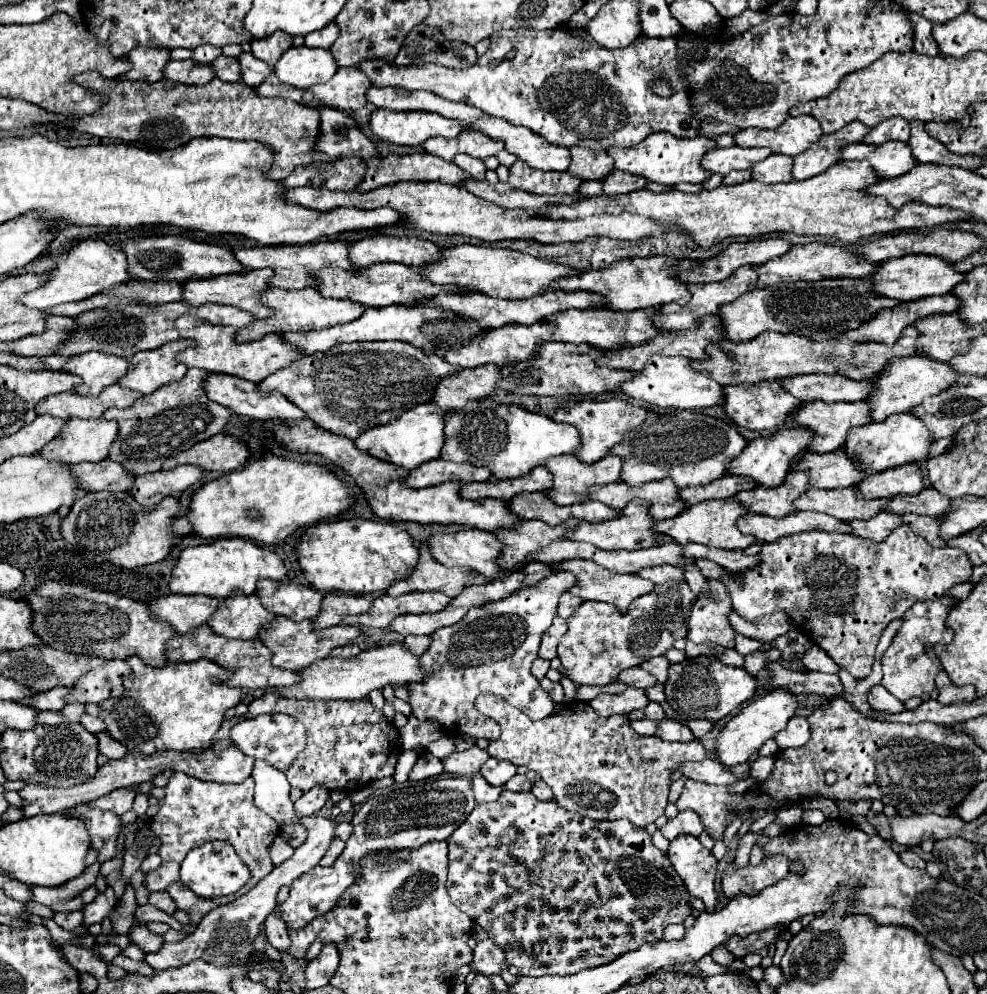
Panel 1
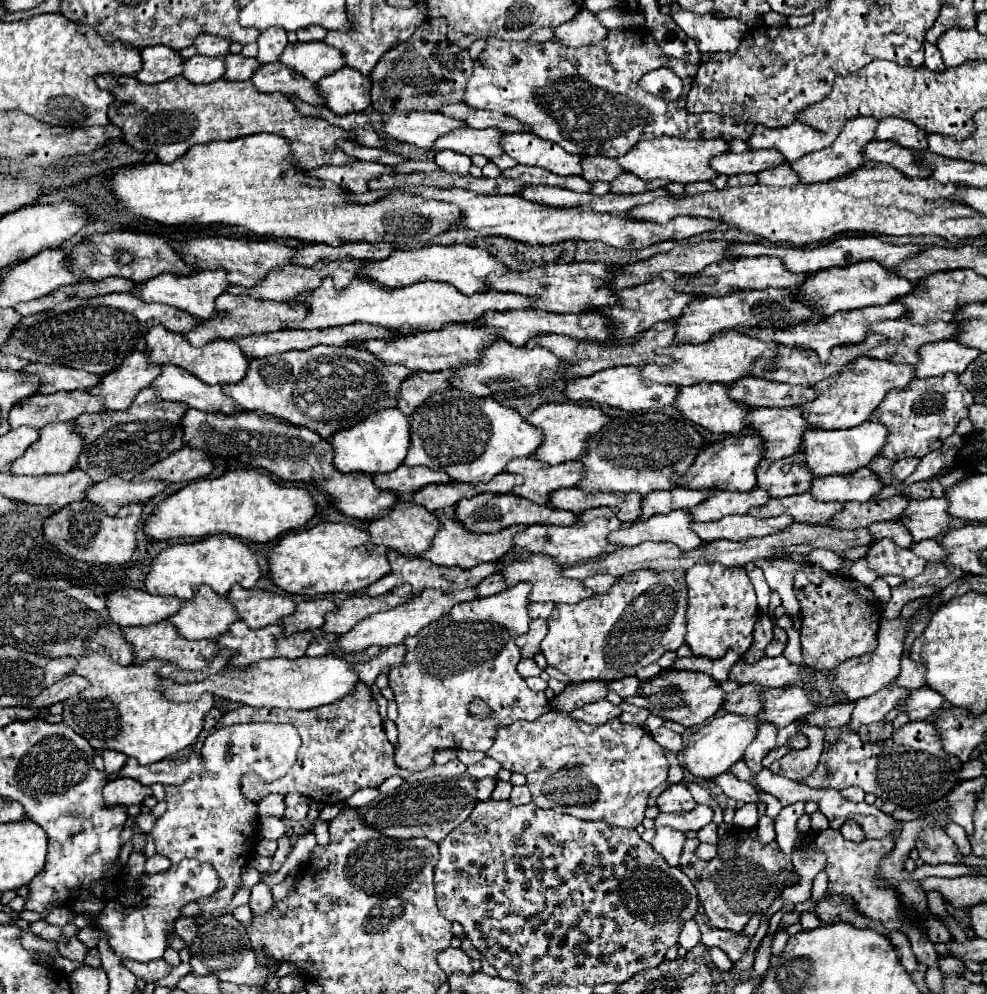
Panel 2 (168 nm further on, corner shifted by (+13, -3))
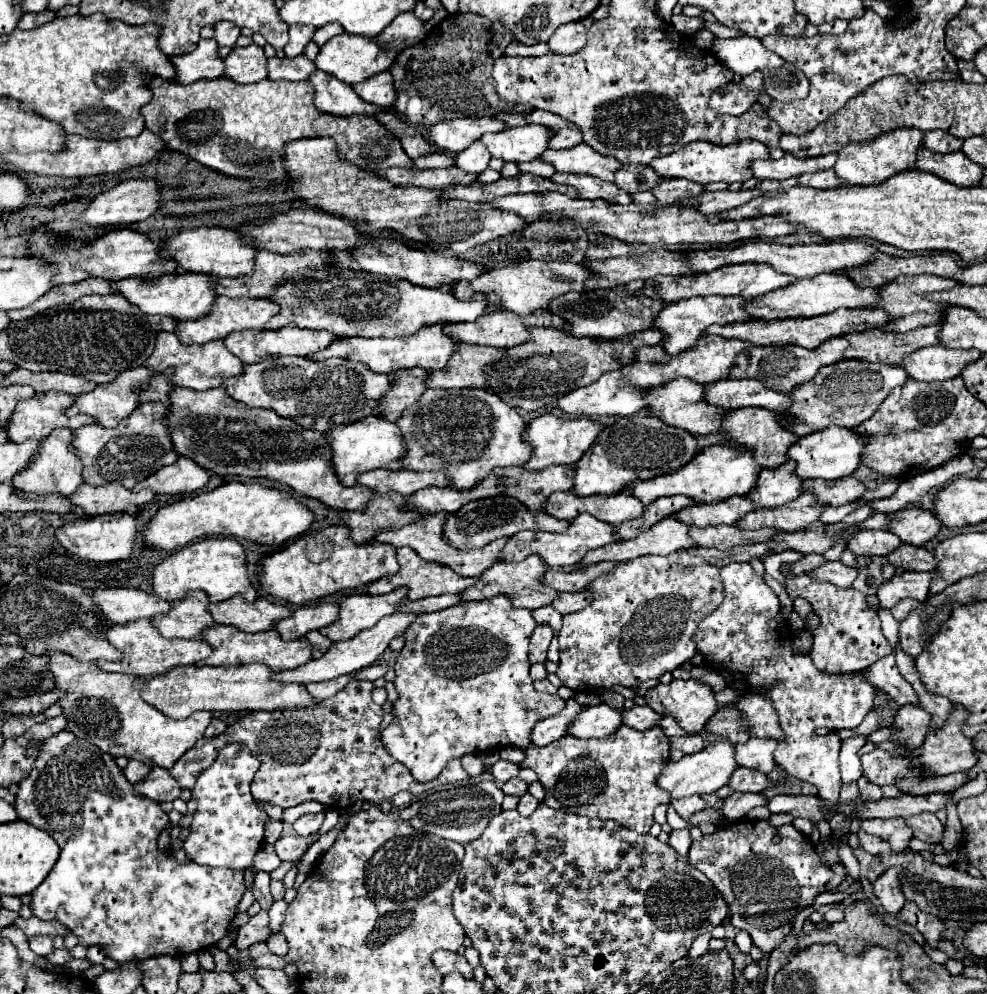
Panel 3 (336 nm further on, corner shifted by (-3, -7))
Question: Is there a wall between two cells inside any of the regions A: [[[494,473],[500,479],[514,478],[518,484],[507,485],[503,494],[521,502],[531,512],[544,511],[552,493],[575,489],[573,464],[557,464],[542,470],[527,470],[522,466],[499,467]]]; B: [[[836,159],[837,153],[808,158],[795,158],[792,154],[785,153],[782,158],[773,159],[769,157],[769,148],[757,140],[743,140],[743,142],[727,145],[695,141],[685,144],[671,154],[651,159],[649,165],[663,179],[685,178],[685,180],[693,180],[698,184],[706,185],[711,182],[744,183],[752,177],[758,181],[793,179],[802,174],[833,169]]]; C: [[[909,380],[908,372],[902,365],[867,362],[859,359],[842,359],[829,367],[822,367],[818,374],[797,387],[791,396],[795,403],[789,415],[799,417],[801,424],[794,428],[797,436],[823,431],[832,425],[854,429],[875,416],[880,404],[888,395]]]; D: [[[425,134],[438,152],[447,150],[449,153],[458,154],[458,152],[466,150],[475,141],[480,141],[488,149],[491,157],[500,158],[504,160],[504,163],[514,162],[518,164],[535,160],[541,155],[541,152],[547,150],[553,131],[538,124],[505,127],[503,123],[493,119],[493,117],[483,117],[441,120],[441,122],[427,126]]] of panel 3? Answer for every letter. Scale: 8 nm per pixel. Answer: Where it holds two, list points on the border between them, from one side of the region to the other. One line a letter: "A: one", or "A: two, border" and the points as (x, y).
A: one
B: two, border (768, 157), (755, 159), (750, 164), (753, 176)
C: one
D: two, border (505, 128), (500, 131), (486, 132), (479, 140)

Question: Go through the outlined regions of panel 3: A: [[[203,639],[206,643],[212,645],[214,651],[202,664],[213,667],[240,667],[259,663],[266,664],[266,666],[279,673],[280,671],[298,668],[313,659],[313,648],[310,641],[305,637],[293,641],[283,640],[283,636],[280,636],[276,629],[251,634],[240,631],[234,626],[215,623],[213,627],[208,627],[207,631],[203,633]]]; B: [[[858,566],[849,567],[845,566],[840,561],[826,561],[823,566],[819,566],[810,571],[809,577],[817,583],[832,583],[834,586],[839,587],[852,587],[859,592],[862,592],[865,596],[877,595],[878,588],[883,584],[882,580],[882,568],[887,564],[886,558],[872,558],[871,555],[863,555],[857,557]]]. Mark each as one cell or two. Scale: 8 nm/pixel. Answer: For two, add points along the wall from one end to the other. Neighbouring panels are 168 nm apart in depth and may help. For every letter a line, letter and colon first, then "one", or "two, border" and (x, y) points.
A: one
B: two, border (871, 557), (870, 562), (851, 582), (852, 586)

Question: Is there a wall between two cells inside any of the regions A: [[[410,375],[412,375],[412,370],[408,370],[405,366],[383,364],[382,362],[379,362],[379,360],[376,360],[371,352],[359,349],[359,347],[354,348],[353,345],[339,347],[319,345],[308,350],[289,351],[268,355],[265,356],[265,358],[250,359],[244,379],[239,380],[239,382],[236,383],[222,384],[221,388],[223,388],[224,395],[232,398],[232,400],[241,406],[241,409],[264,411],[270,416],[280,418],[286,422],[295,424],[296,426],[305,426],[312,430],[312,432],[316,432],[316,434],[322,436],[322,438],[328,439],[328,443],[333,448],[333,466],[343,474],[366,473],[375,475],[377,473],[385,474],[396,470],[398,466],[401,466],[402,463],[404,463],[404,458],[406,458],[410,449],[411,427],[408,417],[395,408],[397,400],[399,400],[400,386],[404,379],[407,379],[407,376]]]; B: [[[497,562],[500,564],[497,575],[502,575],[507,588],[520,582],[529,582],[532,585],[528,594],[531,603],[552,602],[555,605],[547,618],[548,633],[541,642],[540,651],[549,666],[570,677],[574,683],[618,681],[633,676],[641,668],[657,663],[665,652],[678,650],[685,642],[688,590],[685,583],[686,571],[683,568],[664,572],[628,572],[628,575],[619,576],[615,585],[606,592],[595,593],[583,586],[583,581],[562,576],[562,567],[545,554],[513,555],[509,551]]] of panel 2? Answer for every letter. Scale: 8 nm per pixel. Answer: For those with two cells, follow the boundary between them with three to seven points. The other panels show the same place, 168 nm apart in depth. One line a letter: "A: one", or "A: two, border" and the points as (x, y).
A: two, border (394, 407), (384, 407), (374, 411), (365, 419), (349, 427), (337, 430), (327, 438)
B: two, border (595, 594), (575, 603), (561, 602), (555, 605)

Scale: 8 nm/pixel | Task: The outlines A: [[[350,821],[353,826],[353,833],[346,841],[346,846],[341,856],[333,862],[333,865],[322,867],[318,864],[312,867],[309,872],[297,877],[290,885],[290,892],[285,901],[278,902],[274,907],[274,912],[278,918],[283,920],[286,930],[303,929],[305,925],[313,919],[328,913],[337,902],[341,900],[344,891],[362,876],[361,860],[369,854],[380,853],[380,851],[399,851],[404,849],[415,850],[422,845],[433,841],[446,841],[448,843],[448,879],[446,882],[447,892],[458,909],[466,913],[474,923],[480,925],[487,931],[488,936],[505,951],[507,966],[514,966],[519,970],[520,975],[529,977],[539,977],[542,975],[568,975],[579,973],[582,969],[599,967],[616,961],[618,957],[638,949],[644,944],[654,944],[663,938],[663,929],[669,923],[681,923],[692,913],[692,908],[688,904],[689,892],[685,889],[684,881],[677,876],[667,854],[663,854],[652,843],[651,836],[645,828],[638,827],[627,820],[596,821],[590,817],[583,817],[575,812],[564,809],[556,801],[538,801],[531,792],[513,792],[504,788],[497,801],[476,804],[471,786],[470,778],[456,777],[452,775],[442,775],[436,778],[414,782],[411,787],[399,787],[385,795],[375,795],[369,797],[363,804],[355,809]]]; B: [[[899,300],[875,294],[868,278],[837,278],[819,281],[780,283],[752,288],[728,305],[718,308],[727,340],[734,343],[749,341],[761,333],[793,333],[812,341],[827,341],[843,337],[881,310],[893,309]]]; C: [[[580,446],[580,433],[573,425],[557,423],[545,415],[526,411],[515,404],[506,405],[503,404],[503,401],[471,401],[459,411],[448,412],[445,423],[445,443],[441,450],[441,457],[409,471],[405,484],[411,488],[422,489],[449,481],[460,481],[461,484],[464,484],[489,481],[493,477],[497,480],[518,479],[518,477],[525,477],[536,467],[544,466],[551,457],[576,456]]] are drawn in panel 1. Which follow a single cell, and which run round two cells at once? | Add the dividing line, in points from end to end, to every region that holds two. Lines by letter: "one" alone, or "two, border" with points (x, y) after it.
A: two, border (475, 803), (466, 818), (445, 840)
B: one
C: two, border (441, 458), (454, 462), (466, 460), (477, 466), (485, 465), (493, 476)

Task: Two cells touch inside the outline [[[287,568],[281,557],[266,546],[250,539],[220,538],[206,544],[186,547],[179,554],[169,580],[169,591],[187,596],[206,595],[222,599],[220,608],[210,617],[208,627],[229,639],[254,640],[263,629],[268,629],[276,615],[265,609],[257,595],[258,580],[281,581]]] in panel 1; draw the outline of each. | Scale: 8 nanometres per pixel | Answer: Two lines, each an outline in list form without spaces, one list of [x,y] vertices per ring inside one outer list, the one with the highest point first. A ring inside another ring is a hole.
[[[220,538],[206,544],[186,547],[179,554],[169,580],[169,591],[187,596],[206,595],[213,598],[227,598],[241,592],[247,596],[257,590],[258,580],[281,581],[287,568],[281,557],[266,546],[254,543],[250,539]]]
[[[236,592],[222,599],[220,608],[210,617],[208,627],[229,639],[254,640],[274,619],[276,615],[265,609],[257,595]]]

